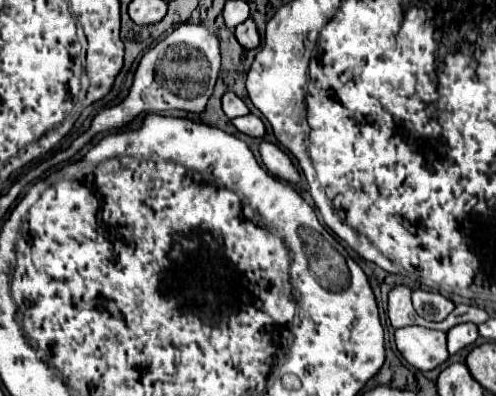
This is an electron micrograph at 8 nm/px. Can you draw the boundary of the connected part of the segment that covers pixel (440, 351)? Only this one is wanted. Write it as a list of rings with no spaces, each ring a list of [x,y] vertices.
[[[412,325],[396,329],[394,337],[402,357],[420,371],[430,371],[450,357],[446,349],[446,333],[442,331]]]

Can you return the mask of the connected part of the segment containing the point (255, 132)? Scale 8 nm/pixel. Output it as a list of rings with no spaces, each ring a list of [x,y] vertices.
[[[252,113],[250,115],[244,115],[240,119],[232,119],[232,123],[234,123],[234,127],[238,131],[242,131],[242,133],[246,133],[250,137],[264,137],[264,133],[266,133],[266,127],[260,121],[260,117],[256,117]]]

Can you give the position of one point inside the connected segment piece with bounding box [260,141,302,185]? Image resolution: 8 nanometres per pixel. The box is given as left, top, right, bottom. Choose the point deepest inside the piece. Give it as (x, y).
(275, 160)

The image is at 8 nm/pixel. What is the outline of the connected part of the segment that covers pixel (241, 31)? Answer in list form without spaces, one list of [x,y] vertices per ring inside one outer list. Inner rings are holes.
[[[246,19],[236,27],[236,39],[244,49],[256,49],[260,45],[260,33],[252,19]]]

